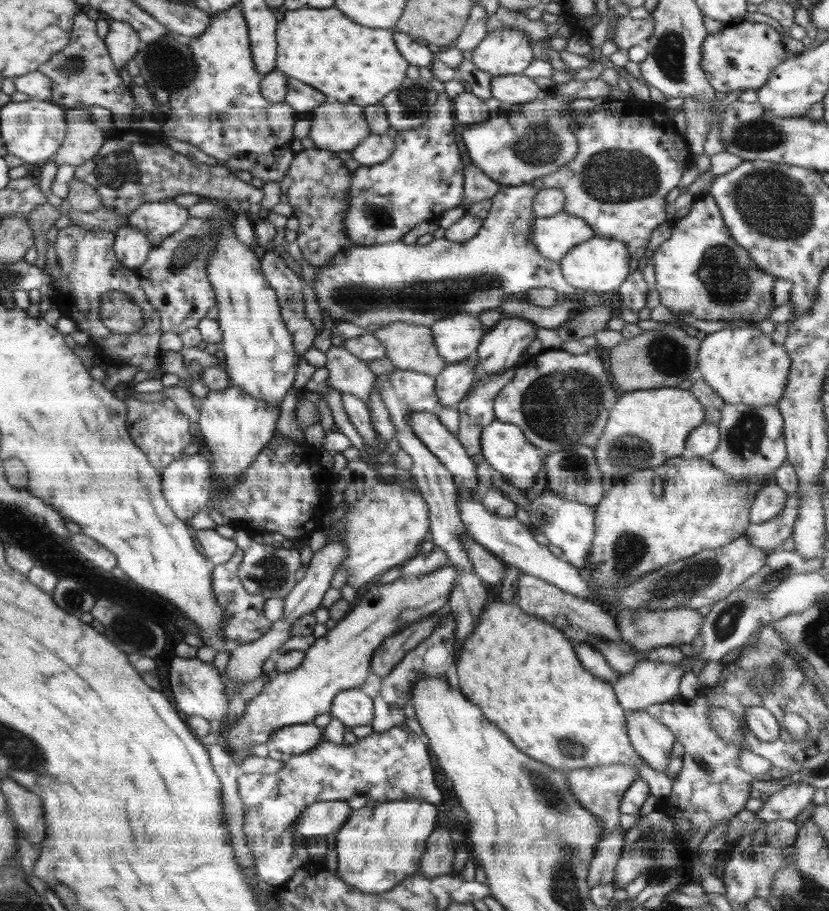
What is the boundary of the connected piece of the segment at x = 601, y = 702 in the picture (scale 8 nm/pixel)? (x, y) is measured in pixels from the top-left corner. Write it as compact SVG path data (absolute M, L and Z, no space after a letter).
M494 601L484 605L478 625L464 639L455 665L460 690L466 699L478 705L486 720L498 724L514 746L530 758L564 772L610 764L635 766L639 779L648 782L650 795L663 799L671 794L673 781L664 773L649 768L635 754L614 685L586 670L564 633L544 619L523 611L518 602Z

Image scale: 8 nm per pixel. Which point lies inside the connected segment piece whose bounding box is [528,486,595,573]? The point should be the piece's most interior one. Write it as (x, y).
(568, 524)

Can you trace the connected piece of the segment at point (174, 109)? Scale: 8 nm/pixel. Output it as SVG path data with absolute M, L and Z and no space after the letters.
M239 4L210 16L210 25L204 33L186 41L193 54L196 73L192 81L170 93L171 109L161 121L165 136L193 144L200 152L222 160L230 172L246 177L255 176L264 183L280 182L295 155L290 145L294 139L294 124L300 116L290 104L268 102L262 96L260 85L263 75L254 70L248 25Z

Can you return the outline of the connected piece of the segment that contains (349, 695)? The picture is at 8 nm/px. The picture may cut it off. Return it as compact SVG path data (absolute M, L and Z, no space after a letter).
M362 689L339 692L334 697L329 714L352 728L371 724L374 719L373 699Z

